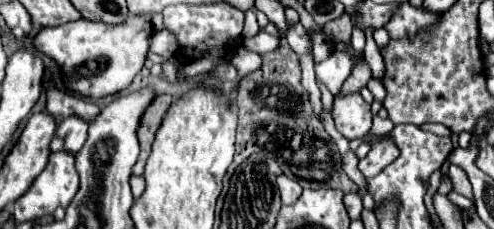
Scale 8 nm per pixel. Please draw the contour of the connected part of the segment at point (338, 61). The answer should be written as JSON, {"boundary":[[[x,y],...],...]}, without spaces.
{"boundary":[[[335,44],[333,52],[329,54],[327,60],[315,64],[315,76],[317,82],[327,86],[329,92],[339,92],[341,84],[345,82],[345,78],[353,72],[357,58],[363,58],[361,52],[353,50],[351,46],[345,44]]]}

